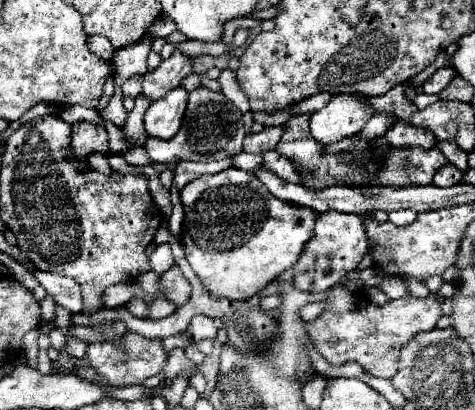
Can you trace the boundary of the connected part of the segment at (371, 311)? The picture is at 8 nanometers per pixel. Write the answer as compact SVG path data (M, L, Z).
M339 284L331 288L323 314L317 320L309 322L307 328L317 352L327 362L337 366L345 362L357 362L369 376L393 378L399 370L399 348L407 344L415 336L415 332L435 328L441 316L441 304L443 302L437 298L437 294L429 294L427 298L405 296L377 306L359 292L345 292Z

